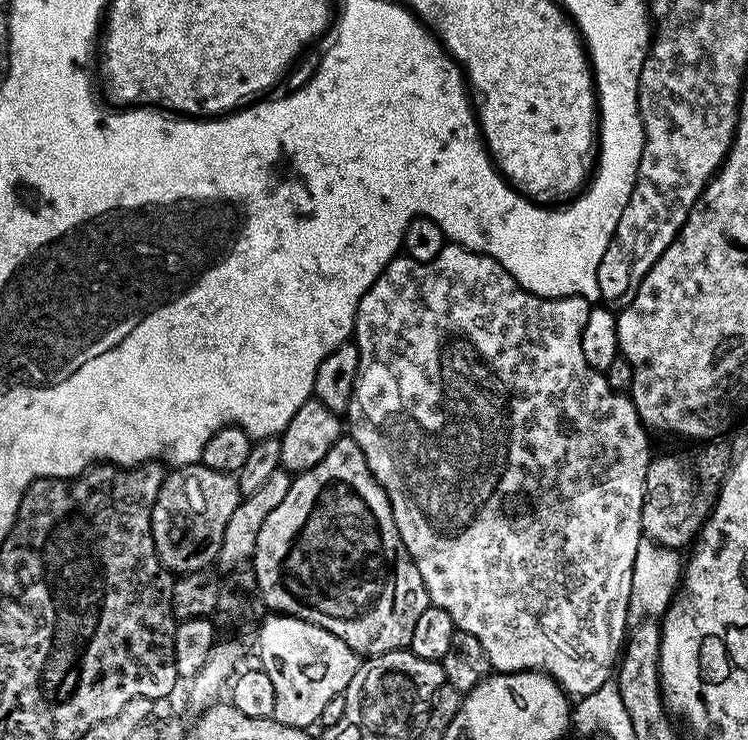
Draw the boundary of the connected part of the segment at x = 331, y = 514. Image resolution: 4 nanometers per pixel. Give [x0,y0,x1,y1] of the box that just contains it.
[250,438,430,658]

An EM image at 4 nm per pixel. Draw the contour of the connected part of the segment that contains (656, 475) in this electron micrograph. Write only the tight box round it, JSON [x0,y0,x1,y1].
[642,442,730,550]

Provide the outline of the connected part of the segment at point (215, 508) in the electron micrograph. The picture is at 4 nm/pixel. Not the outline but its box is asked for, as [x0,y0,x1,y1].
[151,462,241,575]

